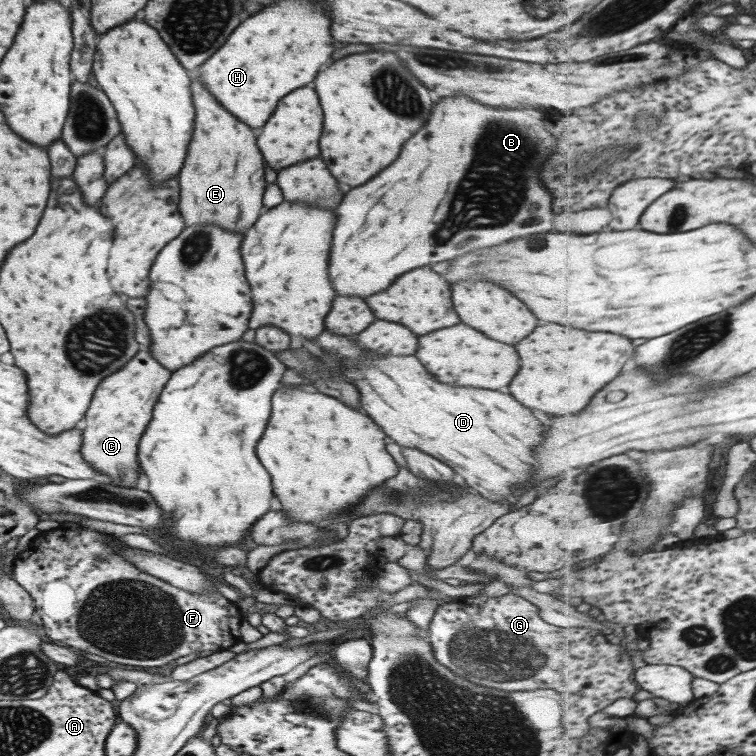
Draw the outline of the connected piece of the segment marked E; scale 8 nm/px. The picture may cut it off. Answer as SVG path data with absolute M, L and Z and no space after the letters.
M189 72L189 77L195 120L183 168L177 176L179 214L185 226L209 222L234 233L245 232L259 216L261 194L265 190L263 160L255 146L255 134L249 126L223 110L193 72Z

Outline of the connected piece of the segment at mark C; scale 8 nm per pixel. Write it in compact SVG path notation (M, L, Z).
M147 345L140 346L139 352L119 370L99 381L80 423L85 462L105 474L110 485L129 488L135 486L141 472L135 458L137 442L152 418L154 404L171 373L152 357Z

